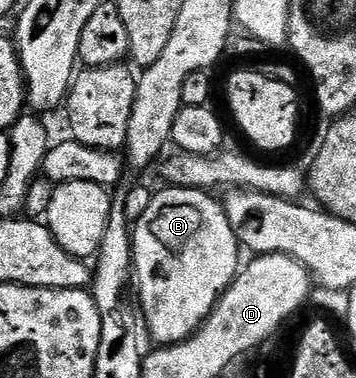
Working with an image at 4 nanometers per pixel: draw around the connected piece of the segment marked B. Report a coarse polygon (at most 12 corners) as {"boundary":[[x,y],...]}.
{"boundary":[[164,187],[132,230],[134,289],[161,346],[236,279],[223,204]]}

